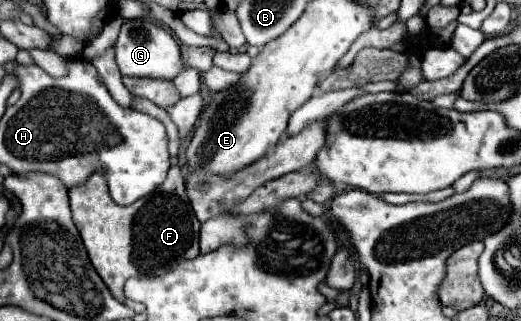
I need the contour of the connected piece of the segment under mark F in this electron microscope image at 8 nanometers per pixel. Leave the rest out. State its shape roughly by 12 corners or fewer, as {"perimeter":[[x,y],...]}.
{"perimeter":[[181,167],[117,205],[103,171],[69,189],[113,297],[199,255]]}

